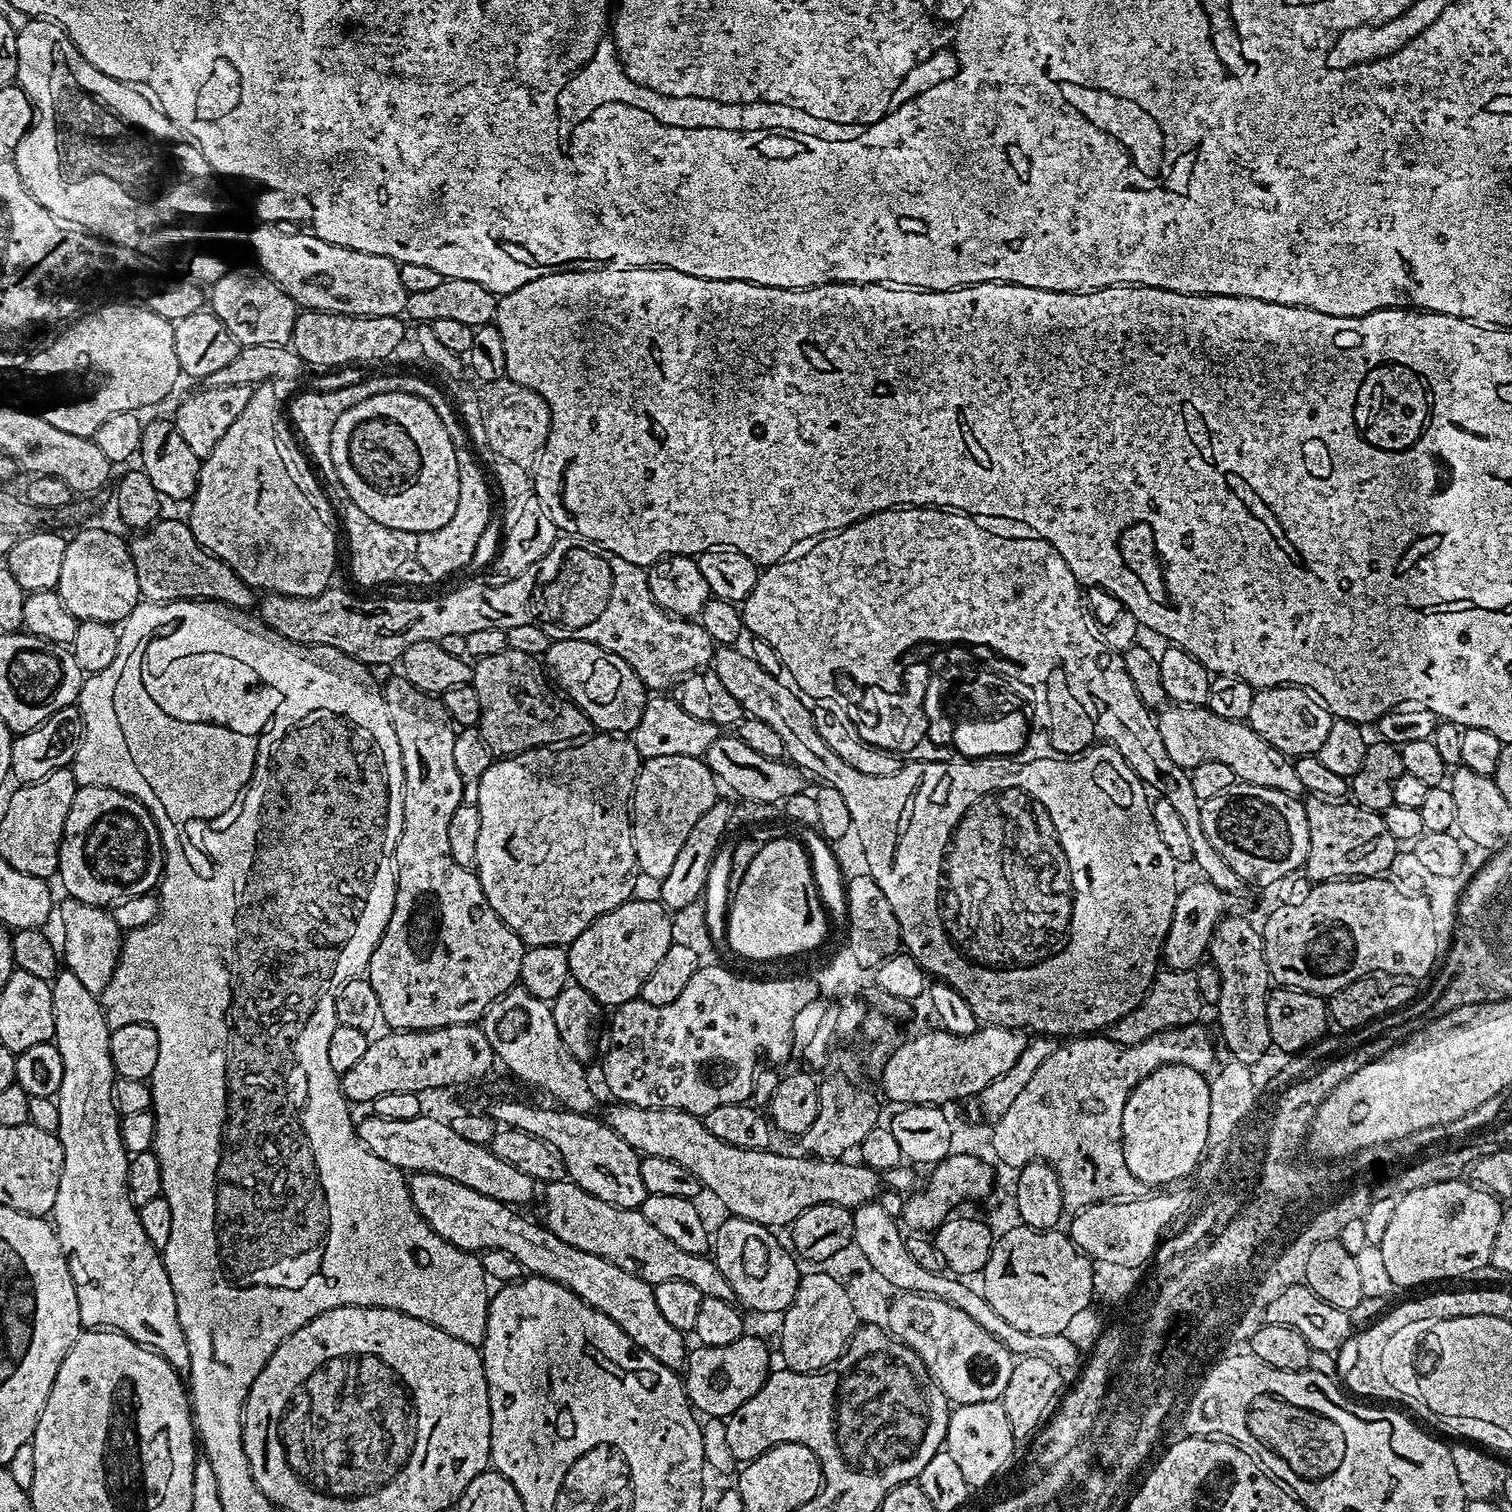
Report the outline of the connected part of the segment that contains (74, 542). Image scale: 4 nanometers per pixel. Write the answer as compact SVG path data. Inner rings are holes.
M84 528L68 540L58 586L54 590L78 622L93 620L119 625L132 615L142 600L131 547L122 537L104 528Z

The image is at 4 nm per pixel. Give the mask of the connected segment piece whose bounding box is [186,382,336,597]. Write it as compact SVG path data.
M268 382L255 385L250 402L246 402L246 408L242 410L242 414L238 414L238 418L234 418L234 422L222 434L222 438L218 438L218 444L214 446L212 453L203 457L196 493L190 501L192 513L186 516L186 521L200 545L222 562L226 562L226 566L230 566L230 570L234 570L238 578L245 580L249 588L253 590L262 588L263 593L278 596L317 596L333 583L332 575L336 572L336 536L332 533L331 526L320 517L319 510L312 505L311 498L296 485L295 478L288 473L288 468L284 465L284 456L276 445L276 392L272 388L275 387Z

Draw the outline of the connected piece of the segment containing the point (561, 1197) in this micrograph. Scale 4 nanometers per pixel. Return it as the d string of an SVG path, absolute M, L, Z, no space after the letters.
M570 1179L550 1182L543 1185L542 1196L544 1192L544 1217L542 1223L544 1227L550 1229L562 1242L570 1242L570 1246L578 1246L578 1250L586 1250L586 1254L598 1254L598 1258L606 1258L614 1262L614 1266L622 1266L630 1274L642 1278L648 1284L653 1286L666 1282L667 1280L681 1280L690 1282L698 1290L702 1290L704 1296L710 1298L722 1298L723 1300L736 1300L734 1290L730 1290L730 1282L726 1282L722 1270L718 1270L715 1259L711 1255L690 1254L690 1250L682 1250L658 1230L635 1208L615 1208L610 1202L602 1202L602 1198L594 1198L582 1186L578 1186Z

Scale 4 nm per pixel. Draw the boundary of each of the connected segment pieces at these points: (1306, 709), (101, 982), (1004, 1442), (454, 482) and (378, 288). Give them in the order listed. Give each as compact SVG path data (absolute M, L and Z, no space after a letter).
M1279 684L1254 691L1254 703L1250 705L1246 723L1284 756L1297 758L1319 753L1322 742L1326 742L1326 734L1330 734L1333 719L1332 713L1307 688Z
M64 898L58 904L58 920L60 916L60 928L64 931L64 948L62 944L62 964L67 971L74 974L74 978L78 978L78 982L82 982L82 986L86 986L86 990L97 994L103 993L104 987L110 982L112 971L116 968L116 963L120 957L120 946L122 943L122 929L118 926L118 922L114 922L111 911L107 907L99 904L87 904L81 900Z
M1001 1401L968 1403L953 1407L948 1417L948 1438L946 1451L954 1463L962 1470L962 1478L966 1478L969 1489L984 1488L1012 1460L1012 1451L1017 1451L1014 1434L1010 1430L1010 1418L1006 1418L1006 1410Z
M375 396L368 403L352 404L342 414L338 414L338 422L334 422L334 430L330 434L330 454L334 458L334 472L346 486L346 494L369 518L382 522L382 526L390 526L390 530L402 529L403 532L419 534L431 532L433 528L441 528L450 522L454 510L458 507L458 458L454 458L454 442L450 442L450 434L446 426L442 426L442 418L432 416L432 408L428 404L420 404L420 400L412 400L412 396Z
M260 222L255 226L257 228L252 232L252 252L256 255L255 263L259 271L270 277L301 309L351 316L400 316L404 312L409 292L406 286L402 286L400 265L396 261L382 254L366 254L362 250L334 246L304 230L283 232L283 227L267 222Z

